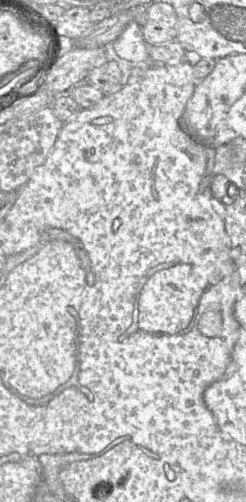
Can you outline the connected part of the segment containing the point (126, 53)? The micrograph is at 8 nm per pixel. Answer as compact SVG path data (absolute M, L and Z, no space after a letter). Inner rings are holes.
M132 20L110 46L113 53L128 61L132 67L151 67L153 61L148 52L148 45L142 34L142 27Z

